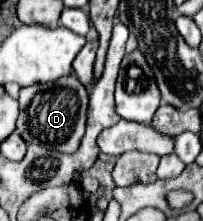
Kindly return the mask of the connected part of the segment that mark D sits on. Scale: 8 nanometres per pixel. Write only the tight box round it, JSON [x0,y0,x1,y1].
[17,76,87,152]

